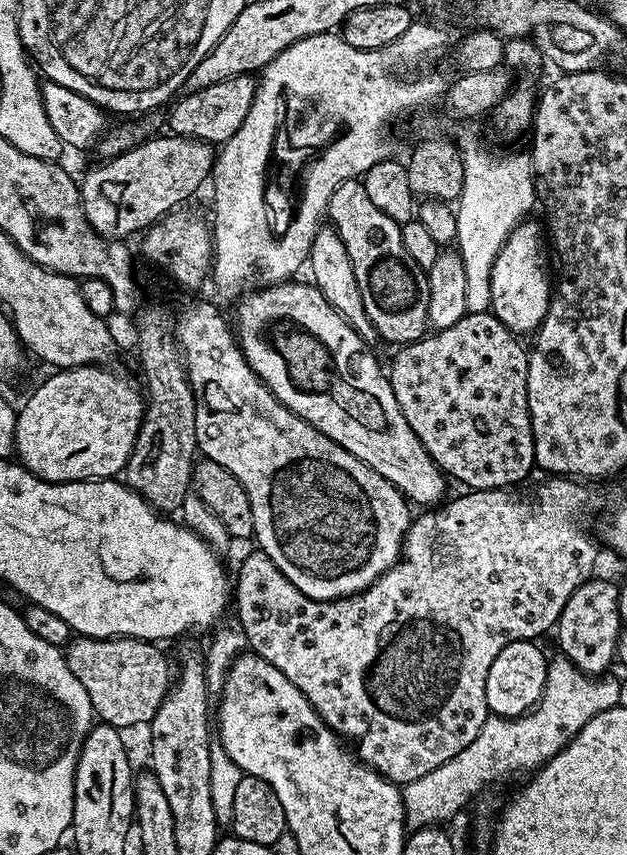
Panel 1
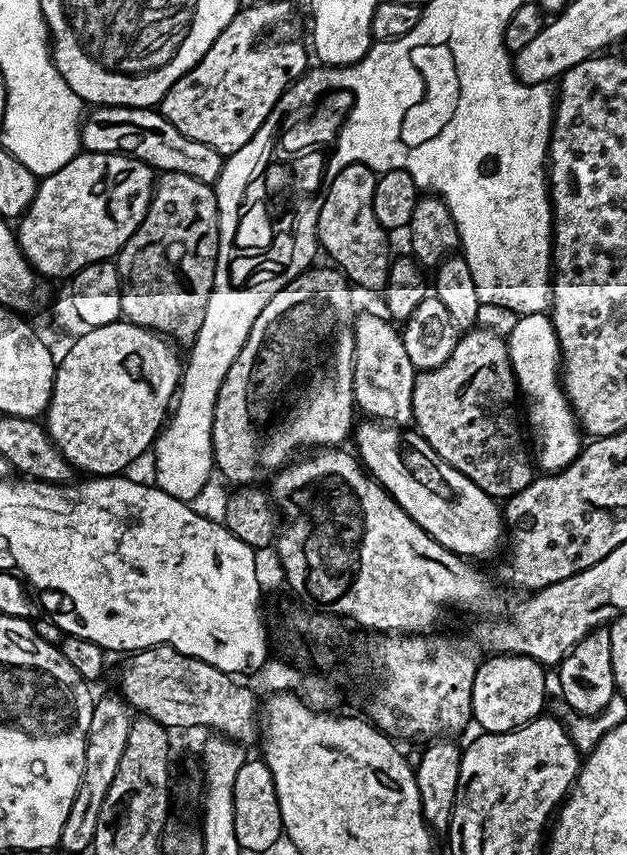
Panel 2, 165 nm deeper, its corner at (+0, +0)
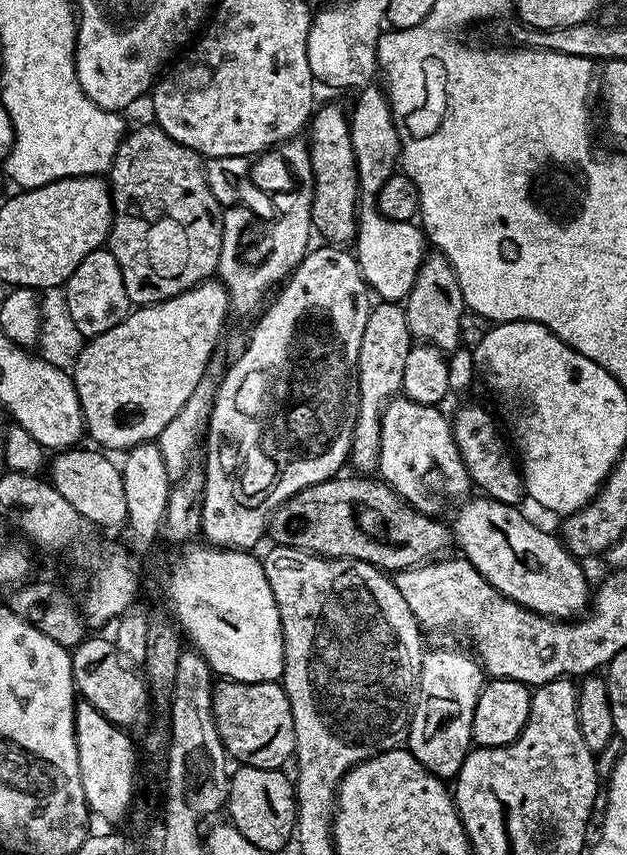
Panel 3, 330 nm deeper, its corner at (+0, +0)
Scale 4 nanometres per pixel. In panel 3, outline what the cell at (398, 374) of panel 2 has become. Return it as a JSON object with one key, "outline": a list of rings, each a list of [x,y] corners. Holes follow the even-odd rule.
{"outline":[[[400,394],[388,401],[380,416],[379,479],[413,510],[433,518],[443,517],[443,512],[463,501],[469,495],[468,488],[473,487],[452,437],[449,417],[440,410],[437,405],[420,405]]]}

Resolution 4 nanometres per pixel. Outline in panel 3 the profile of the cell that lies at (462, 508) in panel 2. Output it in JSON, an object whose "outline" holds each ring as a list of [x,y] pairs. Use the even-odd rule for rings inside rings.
{"outline":[[[487,498],[472,499],[465,499],[455,509],[456,517],[450,520],[452,539],[455,547],[464,551],[461,552],[463,559],[469,560],[478,570],[478,574],[482,574],[482,578],[486,578],[486,582],[494,586],[494,590],[524,608],[558,620],[579,617],[590,604],[590,588],[588,592],[588,580],[580,569],[581,561],[573,556],[555,535],[552,537],[546,529],[539,528],[532,520],[527,520],[519,512],[519,507]]]}

